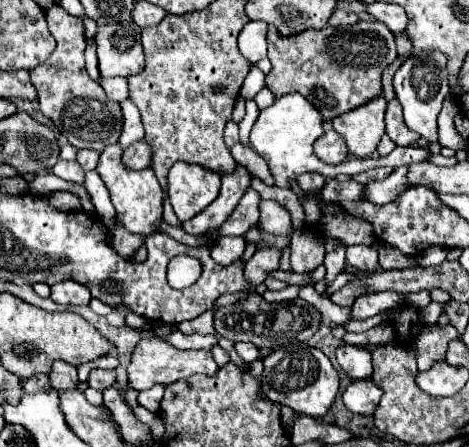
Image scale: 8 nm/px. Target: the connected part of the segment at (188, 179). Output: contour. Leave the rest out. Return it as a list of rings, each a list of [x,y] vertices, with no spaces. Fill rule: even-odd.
[[[178,162],[168,174],[168,198],[180,222],[194,218],[210,206],[220,192],[220,174],[204,166]]]

